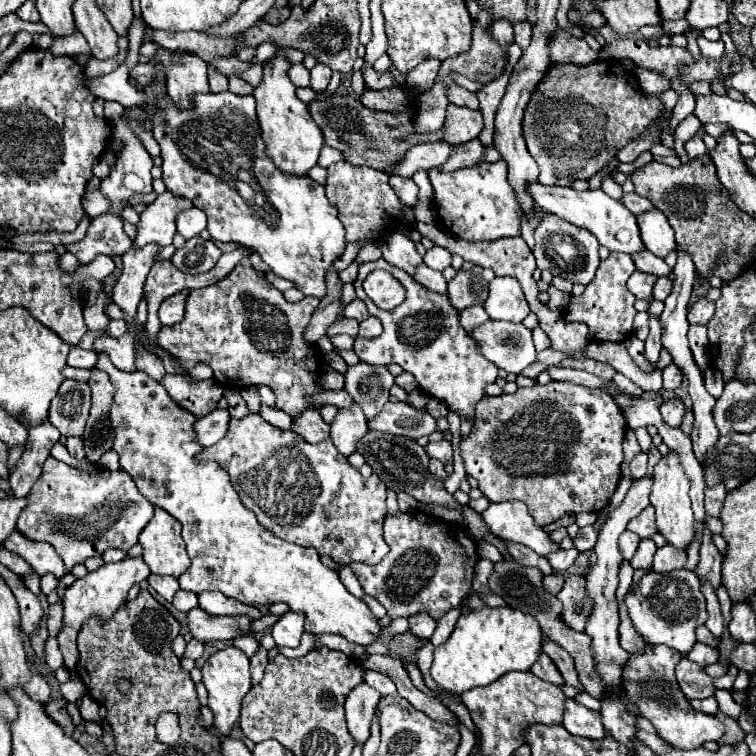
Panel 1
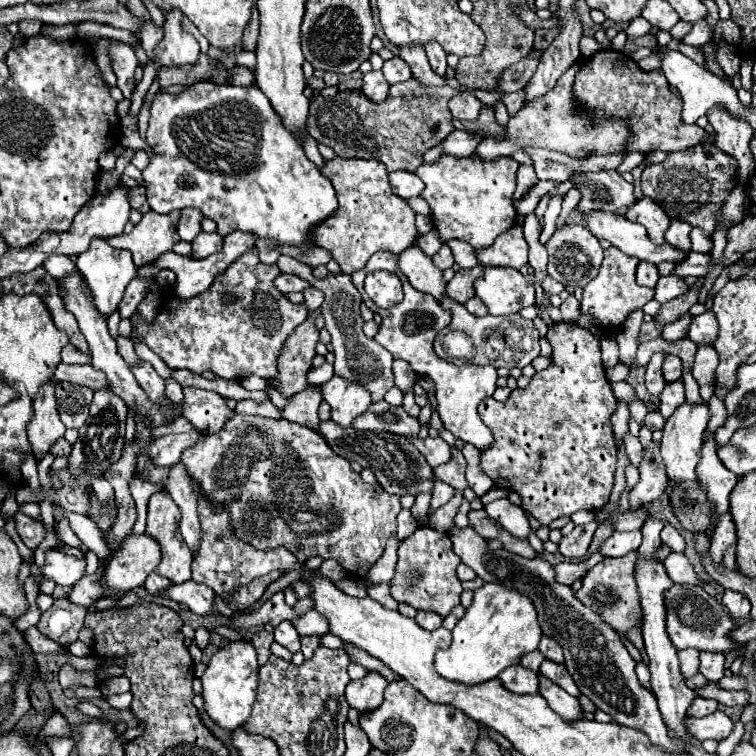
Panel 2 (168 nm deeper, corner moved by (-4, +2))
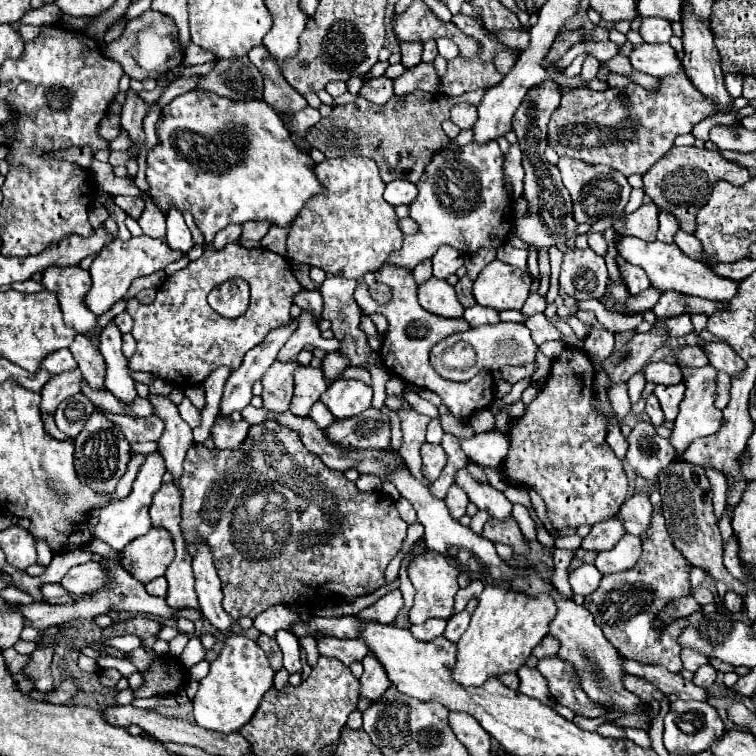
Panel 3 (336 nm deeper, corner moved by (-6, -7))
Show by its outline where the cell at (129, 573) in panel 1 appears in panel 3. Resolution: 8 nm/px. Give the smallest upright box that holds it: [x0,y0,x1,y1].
[123,528,175,584]

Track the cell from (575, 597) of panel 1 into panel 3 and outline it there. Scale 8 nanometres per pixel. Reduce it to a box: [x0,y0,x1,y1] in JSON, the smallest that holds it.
[585,508,691,672]

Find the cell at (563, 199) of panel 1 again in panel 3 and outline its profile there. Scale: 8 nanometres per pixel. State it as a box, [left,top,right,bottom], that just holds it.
[617,236,739,302]

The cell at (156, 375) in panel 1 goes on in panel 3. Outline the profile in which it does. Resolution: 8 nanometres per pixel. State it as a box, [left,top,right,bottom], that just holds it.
[177,398,201,428]

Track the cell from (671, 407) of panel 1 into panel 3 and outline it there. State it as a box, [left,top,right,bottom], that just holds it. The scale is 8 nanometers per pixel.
[655,384,685,420]

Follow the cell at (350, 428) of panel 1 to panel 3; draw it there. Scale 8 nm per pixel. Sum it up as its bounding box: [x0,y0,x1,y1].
[321,380,373,418]

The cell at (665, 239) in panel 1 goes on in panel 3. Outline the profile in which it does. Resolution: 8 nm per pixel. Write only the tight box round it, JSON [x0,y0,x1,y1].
[613,204,659,242]

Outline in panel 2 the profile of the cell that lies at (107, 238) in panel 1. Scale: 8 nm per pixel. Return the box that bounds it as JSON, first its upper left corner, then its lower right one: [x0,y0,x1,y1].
[75,239,137,315]

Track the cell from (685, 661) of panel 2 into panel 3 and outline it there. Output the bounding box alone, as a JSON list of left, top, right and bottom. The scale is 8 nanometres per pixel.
[681,650,709,672]

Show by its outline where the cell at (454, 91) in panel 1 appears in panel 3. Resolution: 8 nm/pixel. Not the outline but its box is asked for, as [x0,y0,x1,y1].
[401,42,421,68]

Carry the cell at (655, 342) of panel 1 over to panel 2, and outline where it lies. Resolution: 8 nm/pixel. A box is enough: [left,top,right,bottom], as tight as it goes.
[645,353,665,395]

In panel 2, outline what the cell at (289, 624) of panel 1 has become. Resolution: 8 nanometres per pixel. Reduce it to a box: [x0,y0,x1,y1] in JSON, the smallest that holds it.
[275,621,301,653]

